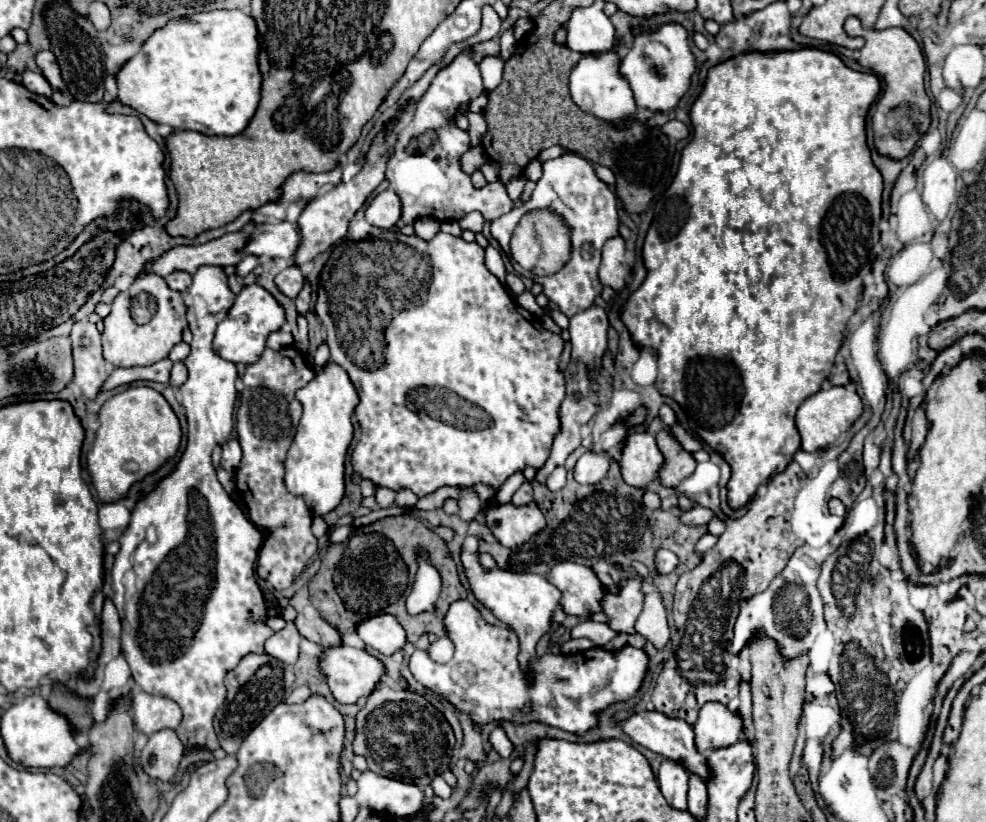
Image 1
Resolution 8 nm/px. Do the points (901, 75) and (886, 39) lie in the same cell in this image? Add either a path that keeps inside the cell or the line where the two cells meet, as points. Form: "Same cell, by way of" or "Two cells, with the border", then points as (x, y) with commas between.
Same cell, by way of (895, 54)

